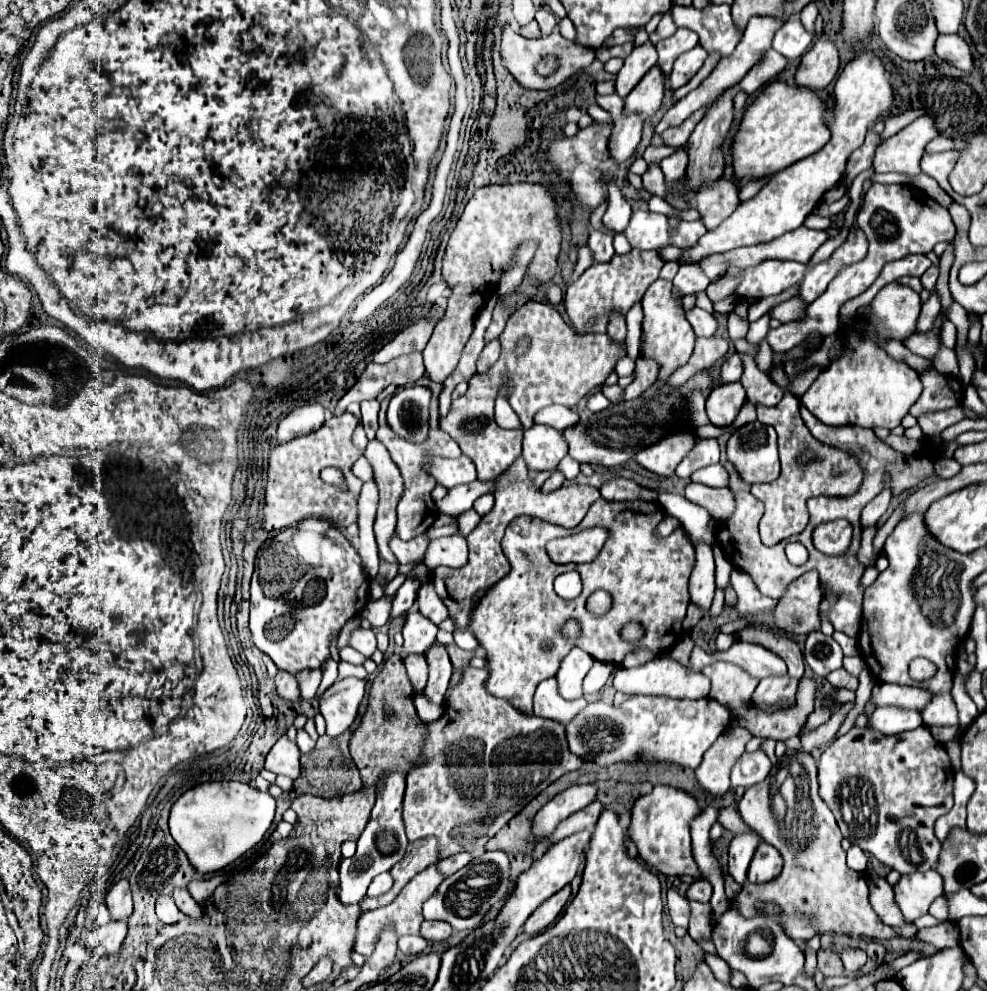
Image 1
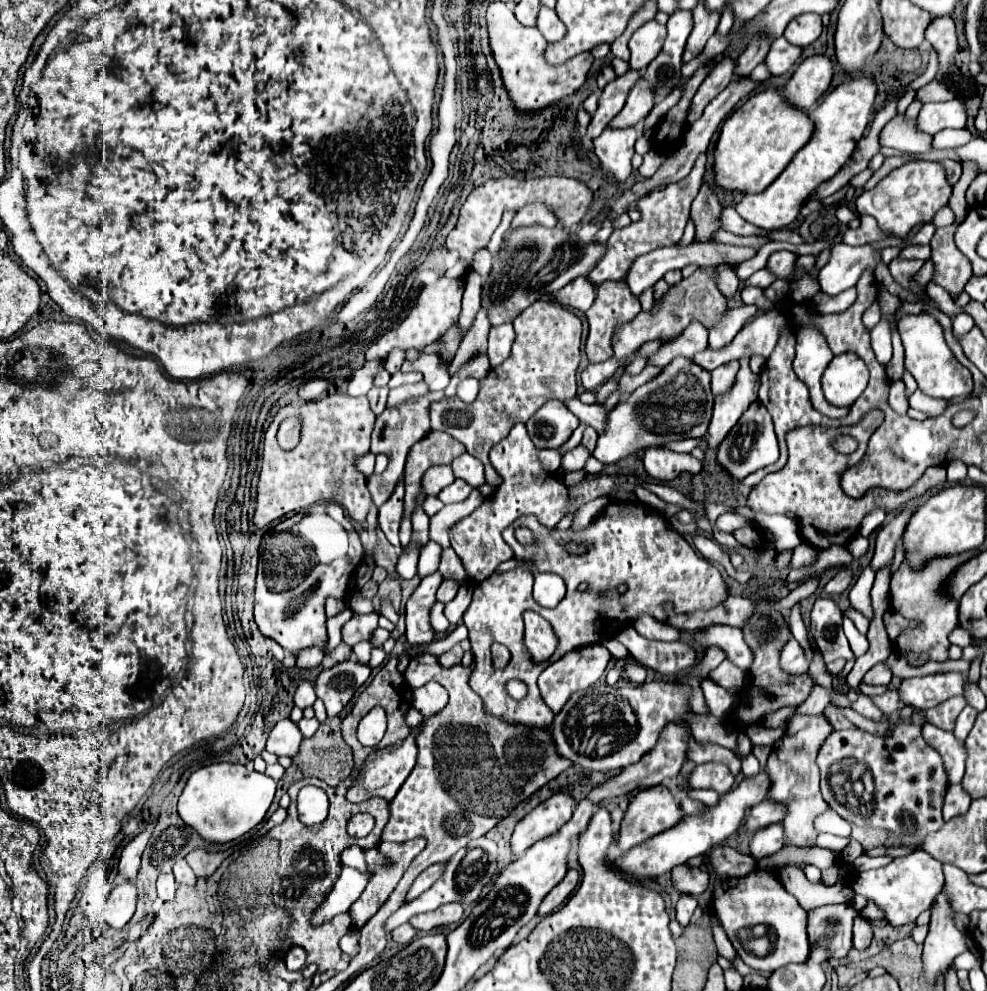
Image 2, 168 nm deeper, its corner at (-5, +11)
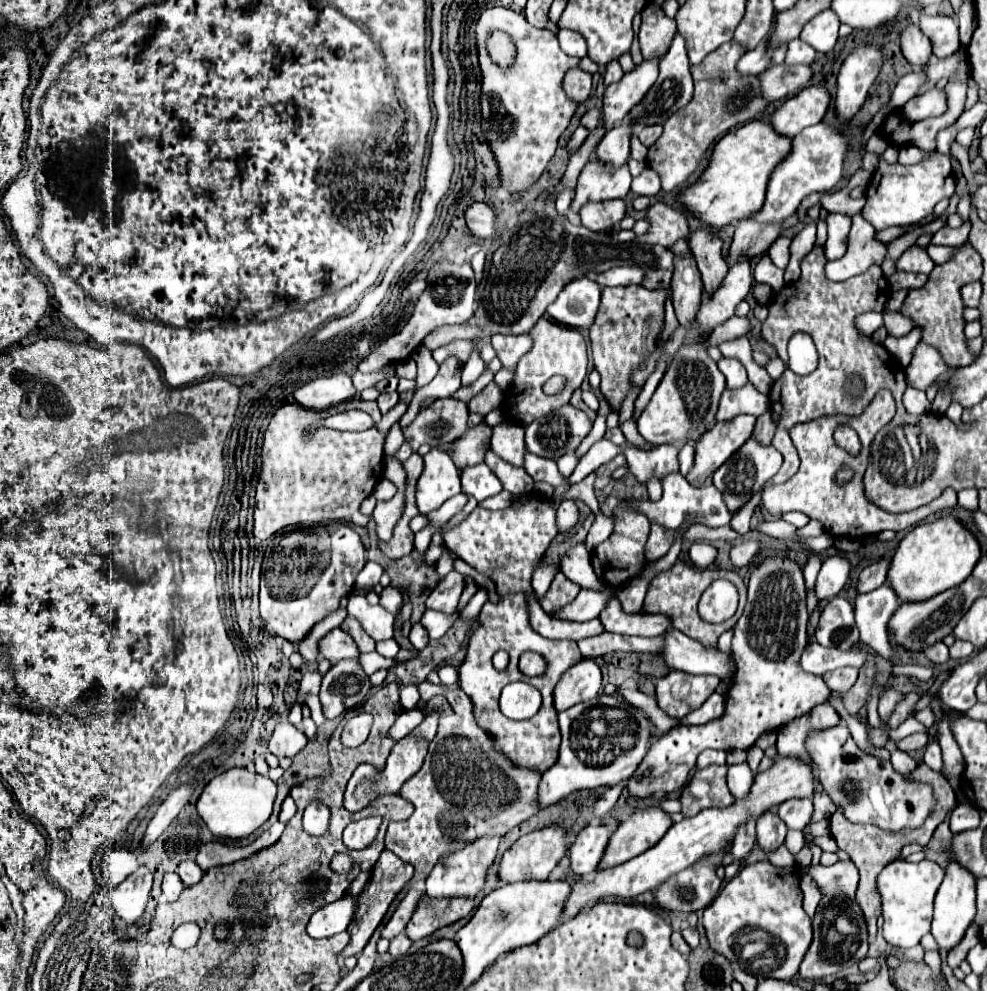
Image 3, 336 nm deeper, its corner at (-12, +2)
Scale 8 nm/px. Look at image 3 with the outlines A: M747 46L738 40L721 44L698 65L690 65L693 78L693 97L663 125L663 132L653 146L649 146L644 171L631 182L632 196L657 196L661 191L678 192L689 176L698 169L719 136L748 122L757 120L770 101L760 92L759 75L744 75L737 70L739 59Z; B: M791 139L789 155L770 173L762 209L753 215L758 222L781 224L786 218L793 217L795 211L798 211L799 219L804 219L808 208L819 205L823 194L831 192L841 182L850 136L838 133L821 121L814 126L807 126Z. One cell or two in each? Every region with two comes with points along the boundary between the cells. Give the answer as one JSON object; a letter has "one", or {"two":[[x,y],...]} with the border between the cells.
{"A":{"two":[[646,165],[657,173],[661,190]]},"B":{"two":[[824,193],[822,191],[810,193],[799,204],[797,210]]}}

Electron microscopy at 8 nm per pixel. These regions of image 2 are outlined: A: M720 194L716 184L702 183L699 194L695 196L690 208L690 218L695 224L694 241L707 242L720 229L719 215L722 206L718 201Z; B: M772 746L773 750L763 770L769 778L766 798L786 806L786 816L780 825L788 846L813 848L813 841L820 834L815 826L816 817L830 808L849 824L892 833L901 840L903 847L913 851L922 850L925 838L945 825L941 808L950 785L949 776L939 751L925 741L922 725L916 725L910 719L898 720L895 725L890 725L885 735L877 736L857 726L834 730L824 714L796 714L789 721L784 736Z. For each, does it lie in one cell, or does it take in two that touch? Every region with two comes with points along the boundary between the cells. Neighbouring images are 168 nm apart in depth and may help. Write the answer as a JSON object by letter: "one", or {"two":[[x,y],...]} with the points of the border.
{"A":"one","B":{"two":[[833,729],[820,745],[815,759],[819,769],[819,789],[822,798],[829,808]]}}

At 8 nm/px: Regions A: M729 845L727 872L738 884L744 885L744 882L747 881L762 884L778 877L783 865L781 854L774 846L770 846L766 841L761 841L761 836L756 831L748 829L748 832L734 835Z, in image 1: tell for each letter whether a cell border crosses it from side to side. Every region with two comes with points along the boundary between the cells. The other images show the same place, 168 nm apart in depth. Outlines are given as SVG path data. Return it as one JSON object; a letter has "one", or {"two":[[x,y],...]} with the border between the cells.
{"A":{"two":[[761,841],[756,846],[747,868],[747,880]]}}

